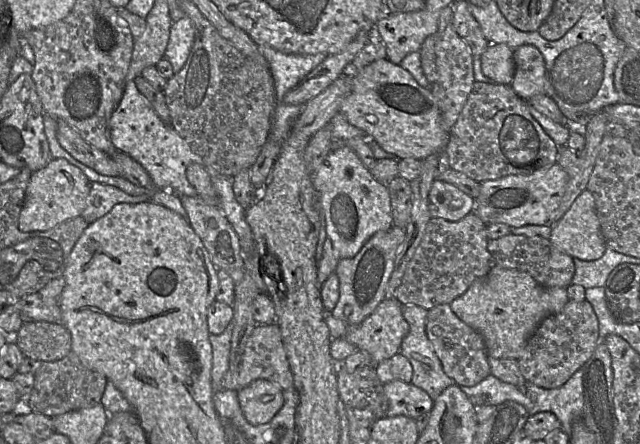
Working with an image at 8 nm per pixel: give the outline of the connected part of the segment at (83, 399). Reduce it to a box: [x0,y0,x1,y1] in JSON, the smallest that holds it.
[28,351,107,417]

